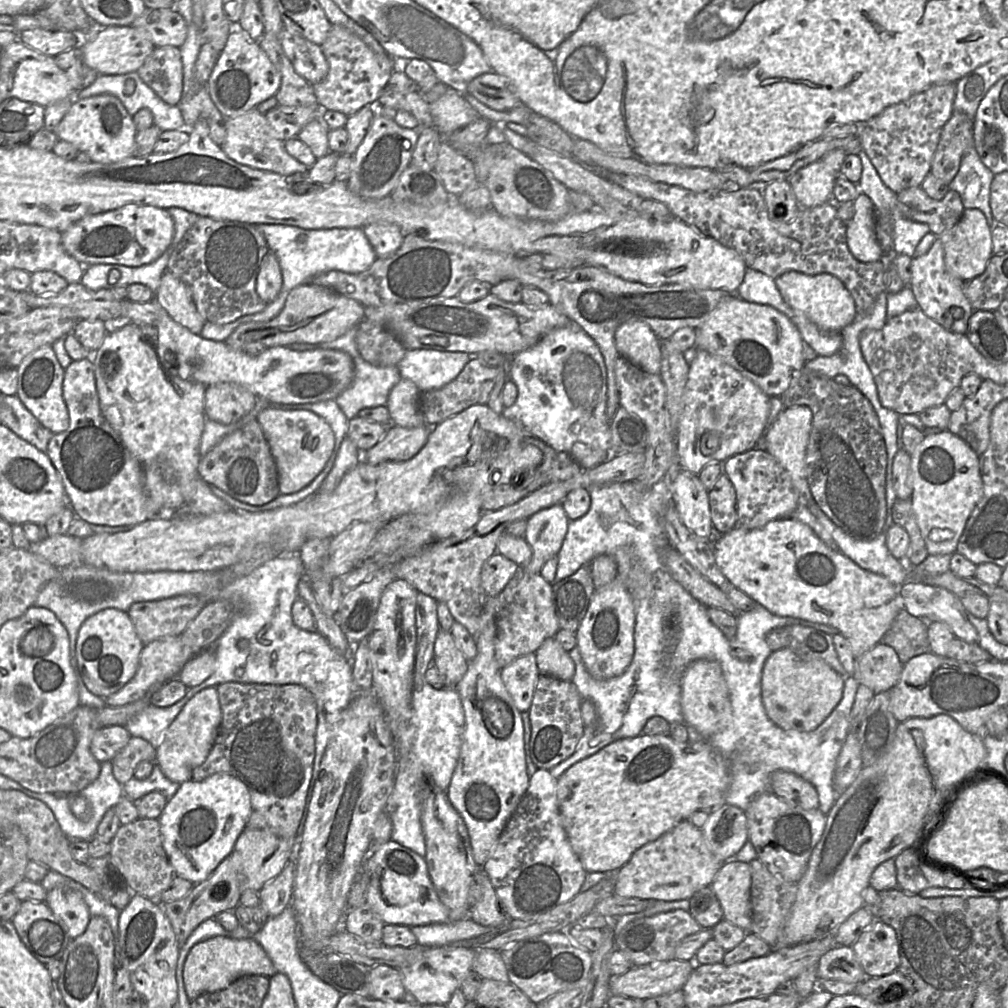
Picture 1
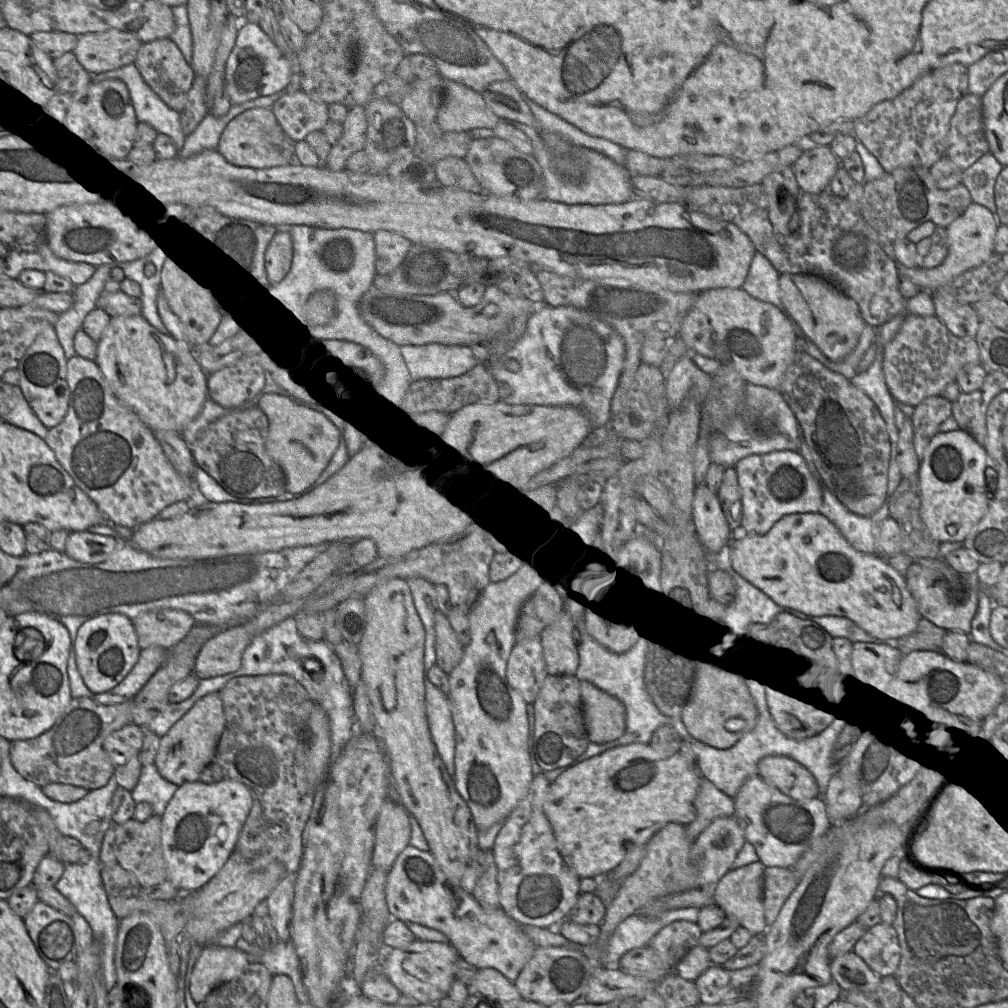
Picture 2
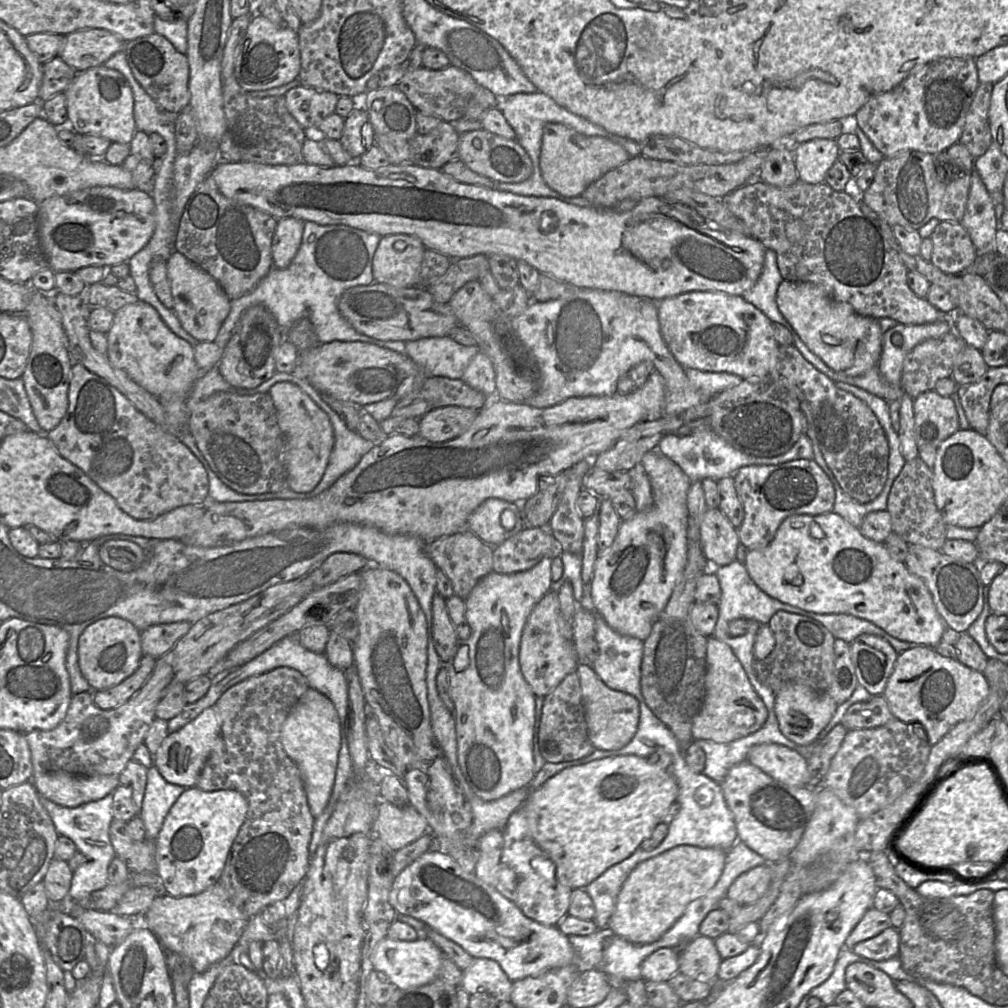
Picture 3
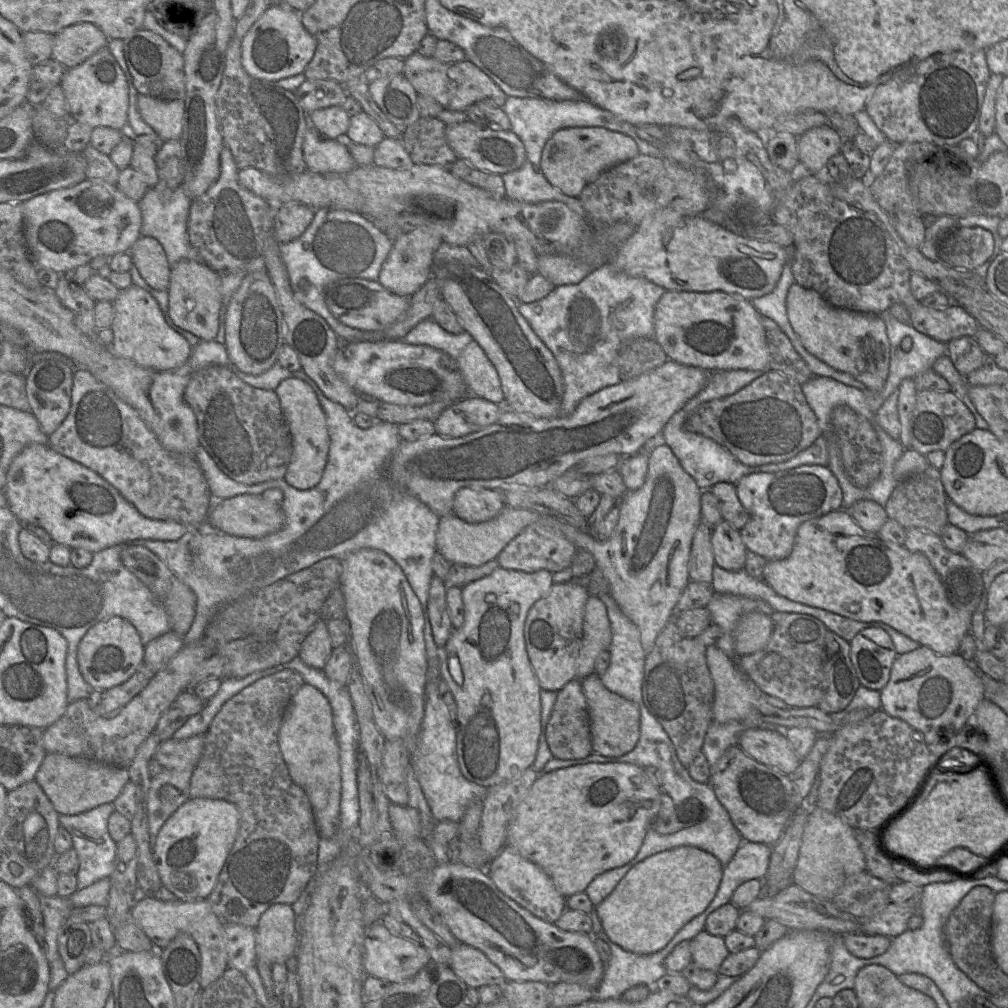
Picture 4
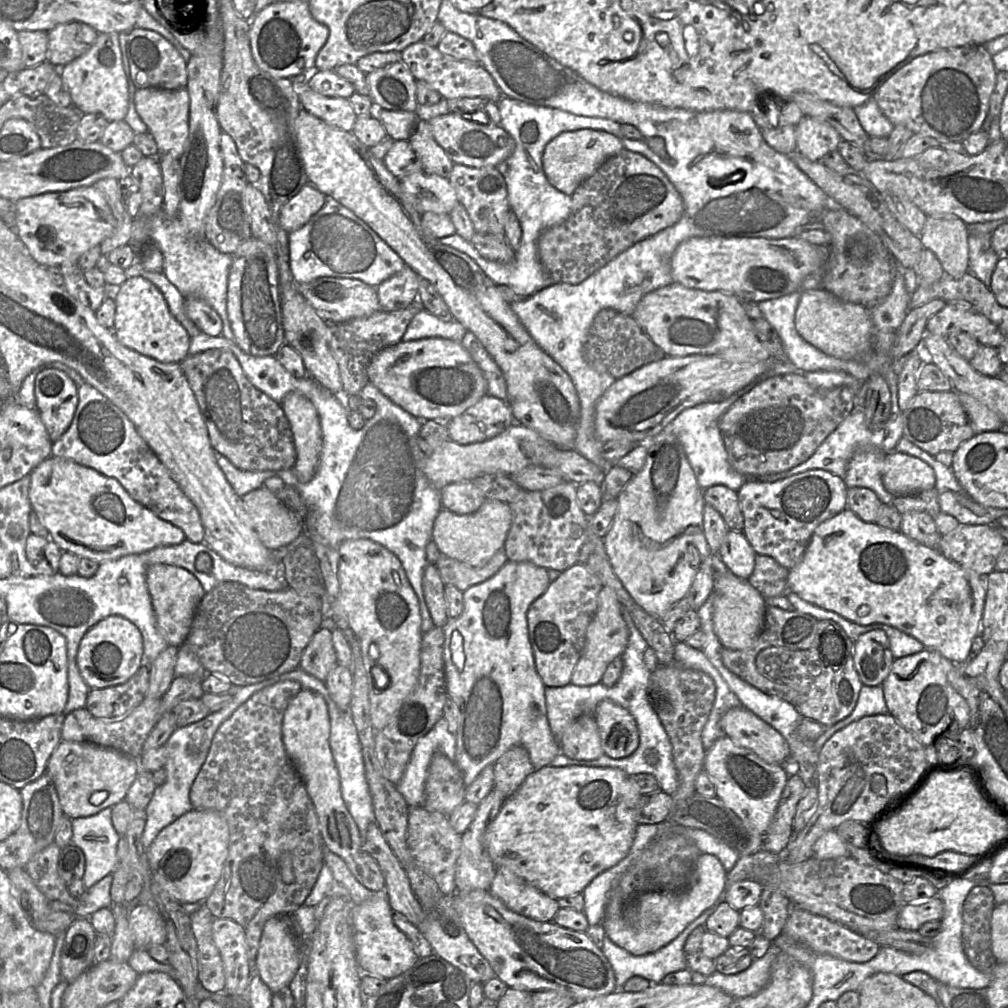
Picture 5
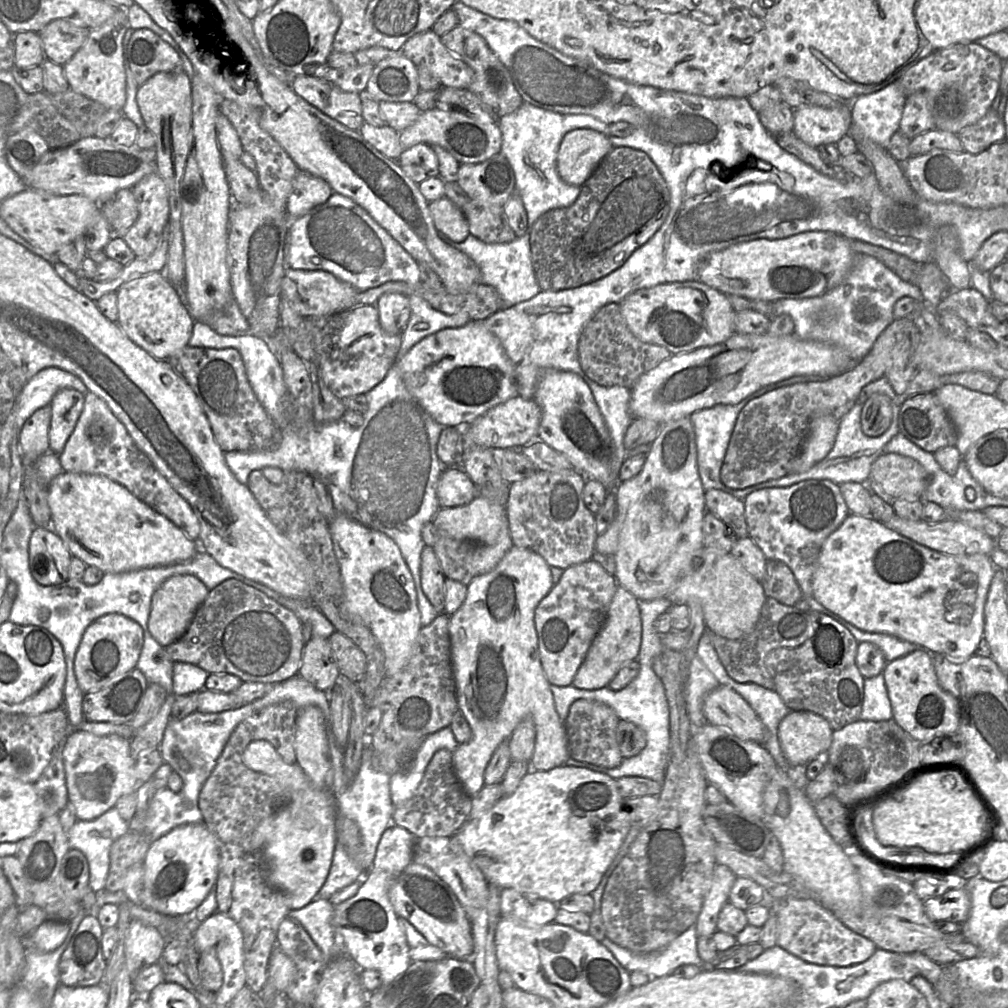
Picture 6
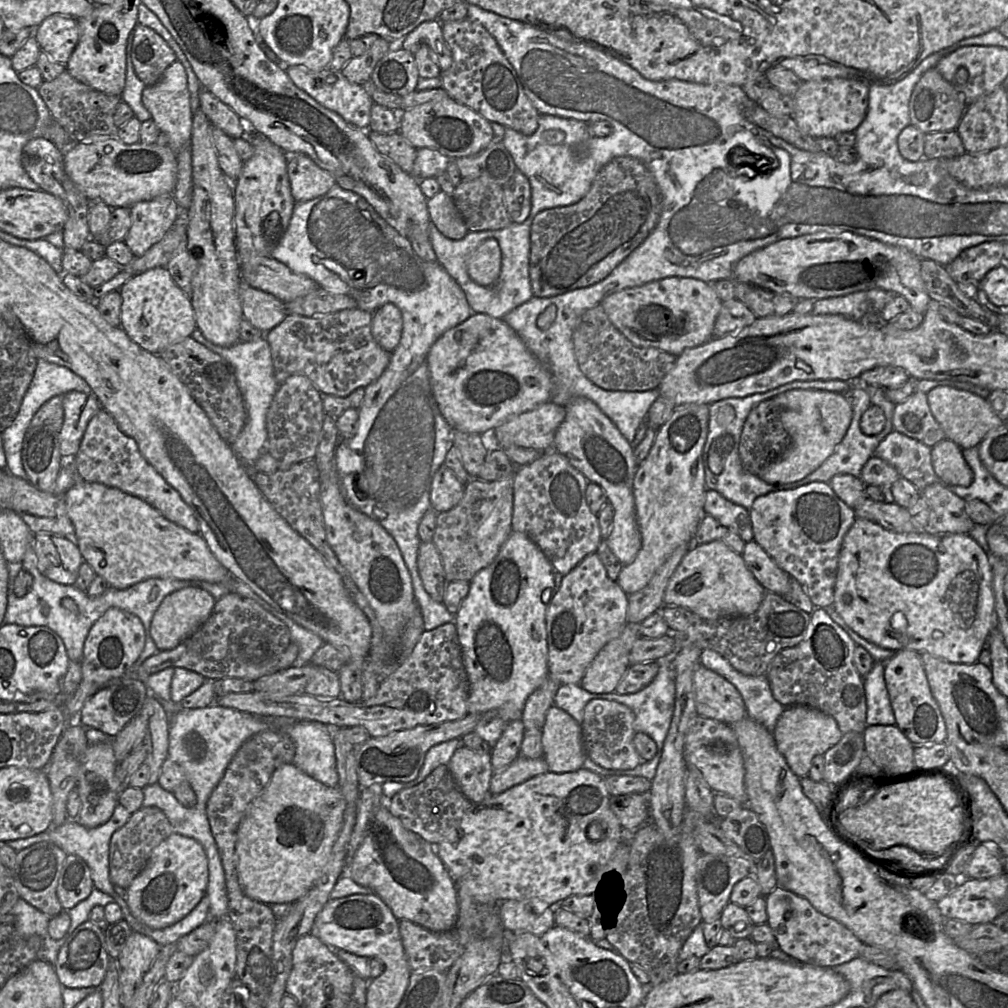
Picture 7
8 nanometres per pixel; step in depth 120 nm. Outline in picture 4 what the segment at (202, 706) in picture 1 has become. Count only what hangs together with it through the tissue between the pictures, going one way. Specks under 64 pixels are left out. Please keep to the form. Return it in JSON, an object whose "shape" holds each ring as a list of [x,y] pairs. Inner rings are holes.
{"shape":[[[205,735],[184,740],[171,738],[160,743],[153,759],[164,769],[194,770],[203,754],[204,745]]]}

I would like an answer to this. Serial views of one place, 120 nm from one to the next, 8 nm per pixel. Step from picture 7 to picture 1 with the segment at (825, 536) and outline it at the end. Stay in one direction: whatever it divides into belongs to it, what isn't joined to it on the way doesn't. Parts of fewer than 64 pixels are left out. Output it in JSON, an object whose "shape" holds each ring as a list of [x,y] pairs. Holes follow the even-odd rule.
{"shape":[[[761,448],[734,455],[722,463],[723,473],[736,492],[738,525],[746,530],[759,529],[768,522],[791,518],[800,504],[800,497],[791,478],[778,460]]]}

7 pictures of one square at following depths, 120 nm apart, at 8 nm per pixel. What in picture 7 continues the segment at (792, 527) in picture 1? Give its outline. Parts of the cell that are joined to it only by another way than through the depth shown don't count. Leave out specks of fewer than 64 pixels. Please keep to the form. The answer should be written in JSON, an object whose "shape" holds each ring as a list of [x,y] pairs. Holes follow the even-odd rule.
{"shape":[[[857,517],[843,538],[838,557],[832,607],[852,630],[882,648],[892,651],[914,650],[920,654],[929,653],[951,663],[974,664],[978,662],[981,651],[996,628],[992,557],[968,534],[896,533],[875,522]]]}

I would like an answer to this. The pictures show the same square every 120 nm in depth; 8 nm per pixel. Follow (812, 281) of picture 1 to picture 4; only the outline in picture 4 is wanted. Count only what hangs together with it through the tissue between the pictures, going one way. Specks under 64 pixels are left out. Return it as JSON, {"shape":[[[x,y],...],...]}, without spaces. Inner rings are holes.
{"shape":[[[793,283],[786,307],[789,322],[804,347],[832,368],[851,374],[870,390],[880,390],[887,379],[890,344],[881,315],[840,309],[829,304],[818,292]]]}

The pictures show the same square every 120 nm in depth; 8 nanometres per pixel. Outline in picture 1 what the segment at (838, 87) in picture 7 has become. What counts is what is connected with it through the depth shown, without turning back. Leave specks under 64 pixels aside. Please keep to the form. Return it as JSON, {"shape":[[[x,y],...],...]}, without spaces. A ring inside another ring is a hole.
{"shape":[[[820,159],[793,174],[789,180],[801,208],[813,208],[832,200],[838,175]]]}

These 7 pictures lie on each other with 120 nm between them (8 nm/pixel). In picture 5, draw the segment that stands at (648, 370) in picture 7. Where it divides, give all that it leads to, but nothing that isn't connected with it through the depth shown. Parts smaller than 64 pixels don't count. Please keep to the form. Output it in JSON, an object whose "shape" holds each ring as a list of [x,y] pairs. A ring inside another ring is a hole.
{"shape":[[[602,309],[595,316],[582,348],[582,355],[589,366],[620,379],[638,368],[666,357],[629,315],[617,310]]]}

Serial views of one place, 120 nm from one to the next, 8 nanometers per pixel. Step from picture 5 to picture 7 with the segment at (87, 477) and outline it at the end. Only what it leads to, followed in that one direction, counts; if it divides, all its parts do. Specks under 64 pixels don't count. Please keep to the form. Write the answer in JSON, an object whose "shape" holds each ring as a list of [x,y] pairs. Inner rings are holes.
{"shape":[[[79,481],[62,497],[75,529],[75,543],[84,562],[89,564],[96,575],[102,577],[111,588],[124,590],[150,578],[171,578],[210,583],[221,583],[232,578],[230,572],[216,559],[199,533],[191,533],[167,520],[160,512],[140,498],[117,488],[84,481]]]}

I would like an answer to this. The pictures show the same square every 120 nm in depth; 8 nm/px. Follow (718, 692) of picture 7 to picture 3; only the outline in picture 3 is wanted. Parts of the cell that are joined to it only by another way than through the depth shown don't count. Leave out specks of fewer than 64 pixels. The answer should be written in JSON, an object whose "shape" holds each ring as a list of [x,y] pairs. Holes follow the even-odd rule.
{"shape":[[[775,743],[754,745],[748,751],[747,760],[774,780],[787,786],[808,785],[807,760],[786,746]]]}

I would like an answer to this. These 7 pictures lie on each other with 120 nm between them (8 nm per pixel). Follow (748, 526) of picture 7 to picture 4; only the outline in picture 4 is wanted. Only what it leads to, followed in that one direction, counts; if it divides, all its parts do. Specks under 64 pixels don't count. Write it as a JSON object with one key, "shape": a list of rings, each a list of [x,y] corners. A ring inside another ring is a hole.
{"shape":[[[720,482],[710,490],[717,499],[723,520],[740,531],[747,523],[748,514],[738,499],[735,485]]]}

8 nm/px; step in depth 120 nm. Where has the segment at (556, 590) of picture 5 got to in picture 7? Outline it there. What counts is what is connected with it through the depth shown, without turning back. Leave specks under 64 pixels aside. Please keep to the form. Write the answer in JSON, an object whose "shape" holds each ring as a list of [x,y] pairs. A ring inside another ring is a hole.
{"shape":[[[596,552],[564,575],[546,610],[548,677],[559,685],[579,684],[599,651],[624,630],[628,605],[629,595],[608,577]]]}

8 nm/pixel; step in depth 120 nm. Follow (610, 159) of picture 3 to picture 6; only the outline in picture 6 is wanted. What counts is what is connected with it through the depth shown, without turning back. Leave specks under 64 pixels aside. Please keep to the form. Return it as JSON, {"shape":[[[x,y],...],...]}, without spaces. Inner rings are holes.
{"shape":[[[593,129],[569,131],[558,149],[558,174],[564,182],[581,187],[612,149],[609,137]]]}

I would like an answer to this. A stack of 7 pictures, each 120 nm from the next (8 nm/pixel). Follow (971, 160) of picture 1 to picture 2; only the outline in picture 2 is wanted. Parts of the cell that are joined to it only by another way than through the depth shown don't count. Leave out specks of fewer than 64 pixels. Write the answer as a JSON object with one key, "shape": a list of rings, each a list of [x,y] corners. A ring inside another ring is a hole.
{"shape":[[[988,152],[966,169],[962,176],[962,184],[970,192],[972,202],[985,206],[996,218],[994,189],[1003,168],[1004,166]]]}

